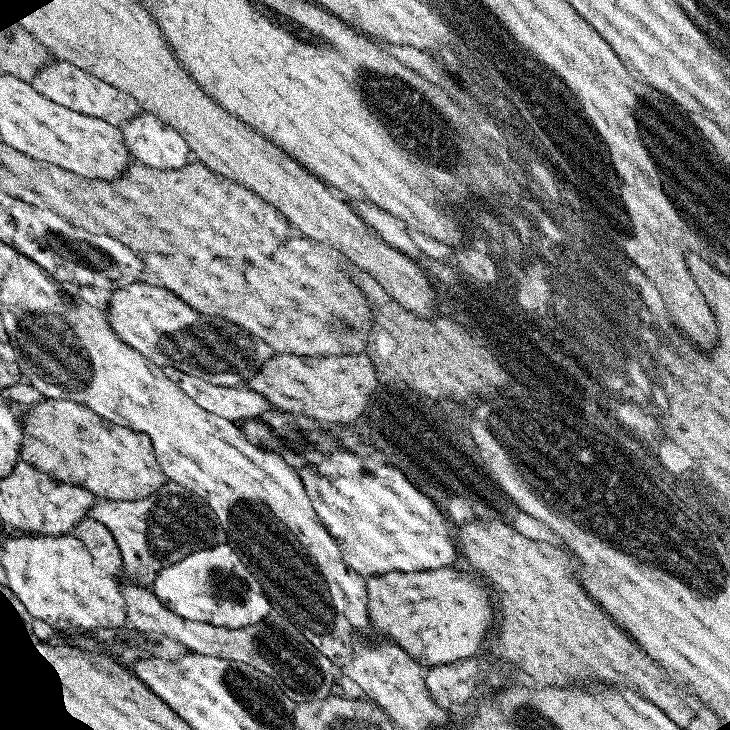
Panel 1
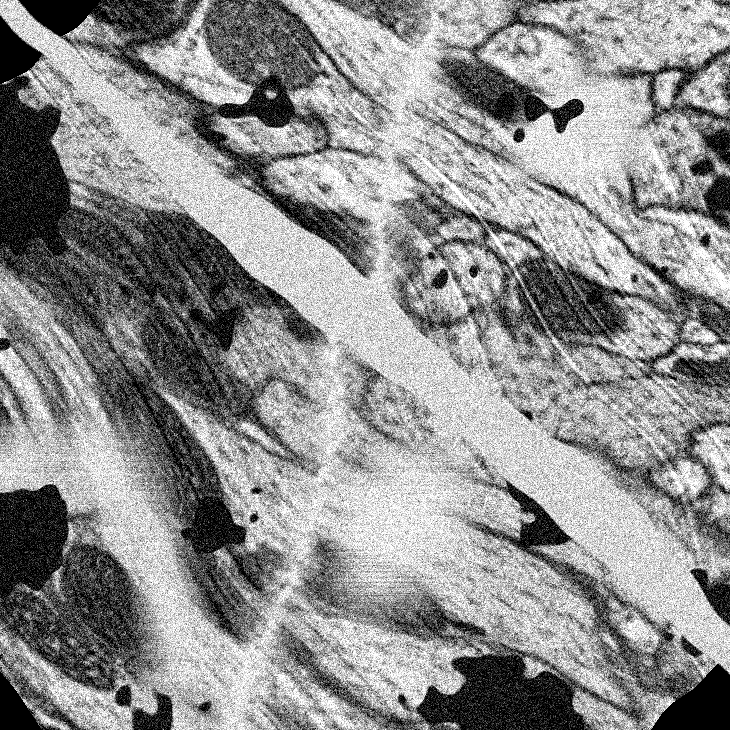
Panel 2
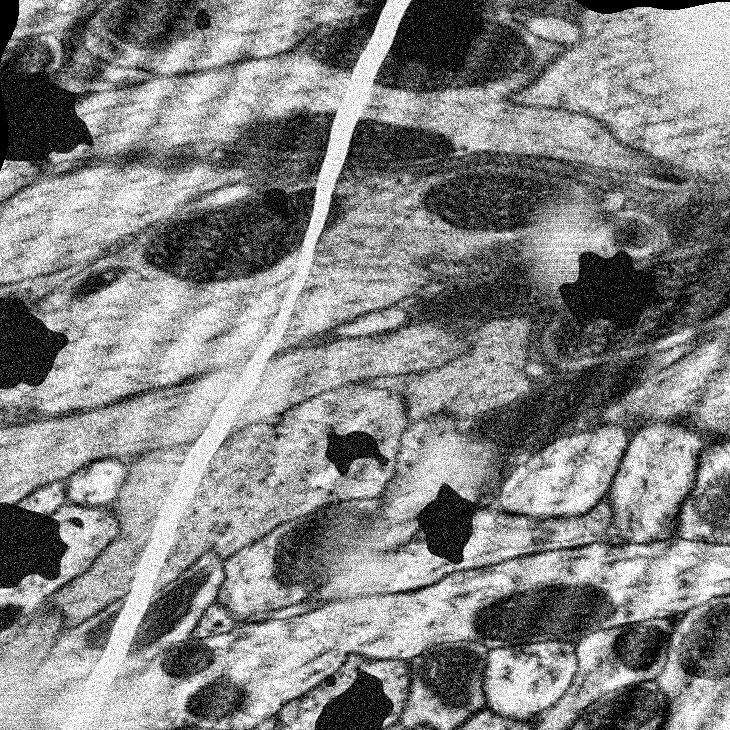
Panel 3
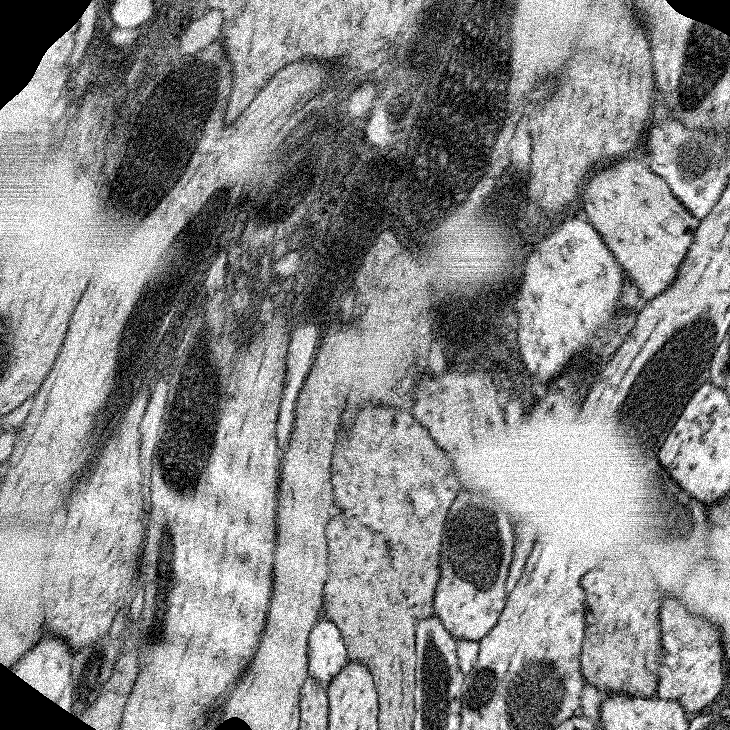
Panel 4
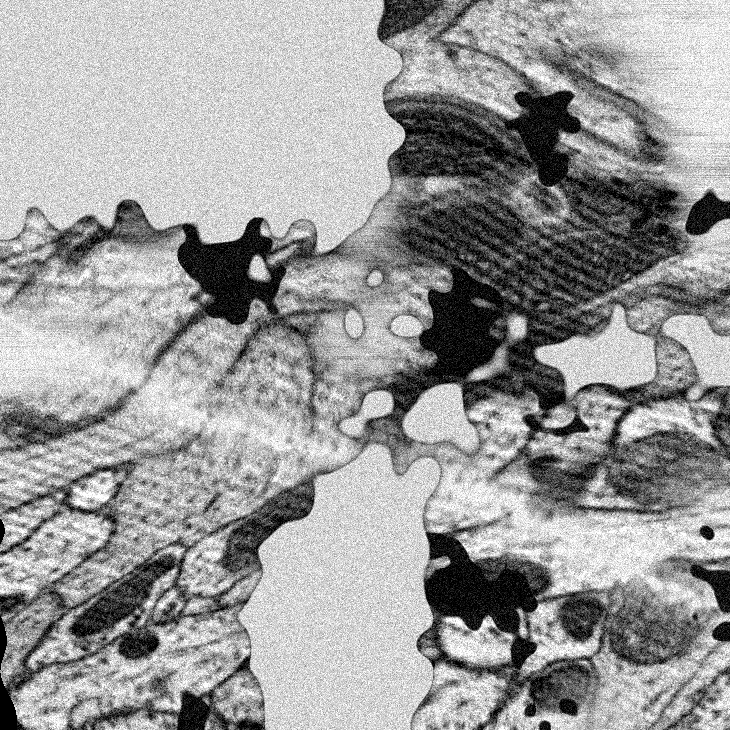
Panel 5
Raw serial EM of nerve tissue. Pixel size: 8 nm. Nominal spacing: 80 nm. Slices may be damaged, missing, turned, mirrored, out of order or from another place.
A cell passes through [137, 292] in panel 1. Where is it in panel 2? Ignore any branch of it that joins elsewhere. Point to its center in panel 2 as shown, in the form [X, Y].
[634, 328]

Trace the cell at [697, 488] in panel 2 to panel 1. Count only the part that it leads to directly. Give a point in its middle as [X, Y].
[148, 137]

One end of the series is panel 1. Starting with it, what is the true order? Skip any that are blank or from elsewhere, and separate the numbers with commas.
1, 4, 3, 5, 2

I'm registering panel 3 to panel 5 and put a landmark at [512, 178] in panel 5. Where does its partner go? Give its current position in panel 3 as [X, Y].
[606, 219]

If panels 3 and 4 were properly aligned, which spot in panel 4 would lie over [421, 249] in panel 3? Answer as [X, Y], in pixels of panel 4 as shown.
[281, 265]

